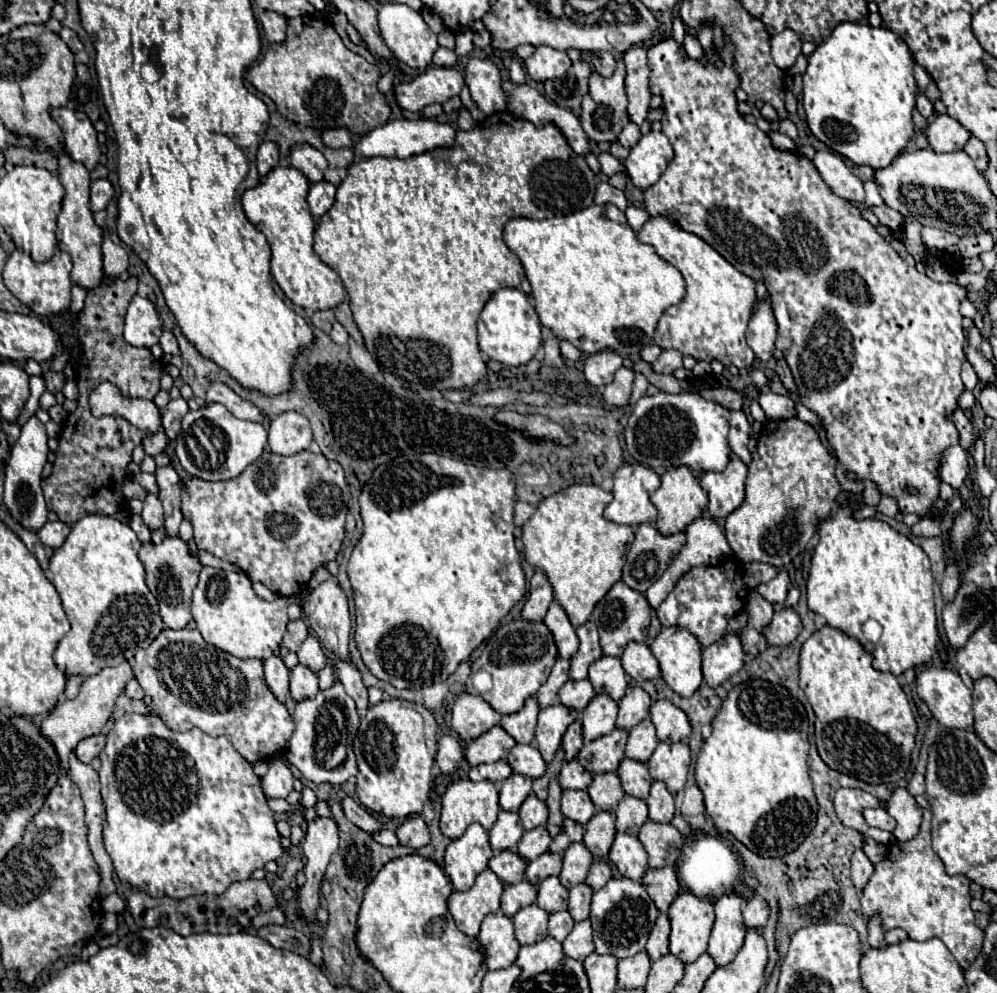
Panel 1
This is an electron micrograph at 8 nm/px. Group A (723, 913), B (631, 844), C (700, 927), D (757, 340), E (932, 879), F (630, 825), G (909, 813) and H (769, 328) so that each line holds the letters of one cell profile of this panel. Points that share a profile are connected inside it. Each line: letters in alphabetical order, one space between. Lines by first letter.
A
B
C
D H
E
F
G

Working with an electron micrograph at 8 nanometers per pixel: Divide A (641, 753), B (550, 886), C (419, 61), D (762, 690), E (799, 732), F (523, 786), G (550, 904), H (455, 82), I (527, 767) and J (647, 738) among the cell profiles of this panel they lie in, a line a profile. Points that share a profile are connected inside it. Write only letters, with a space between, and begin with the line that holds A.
A J
B G
C
D E
F
H
I

